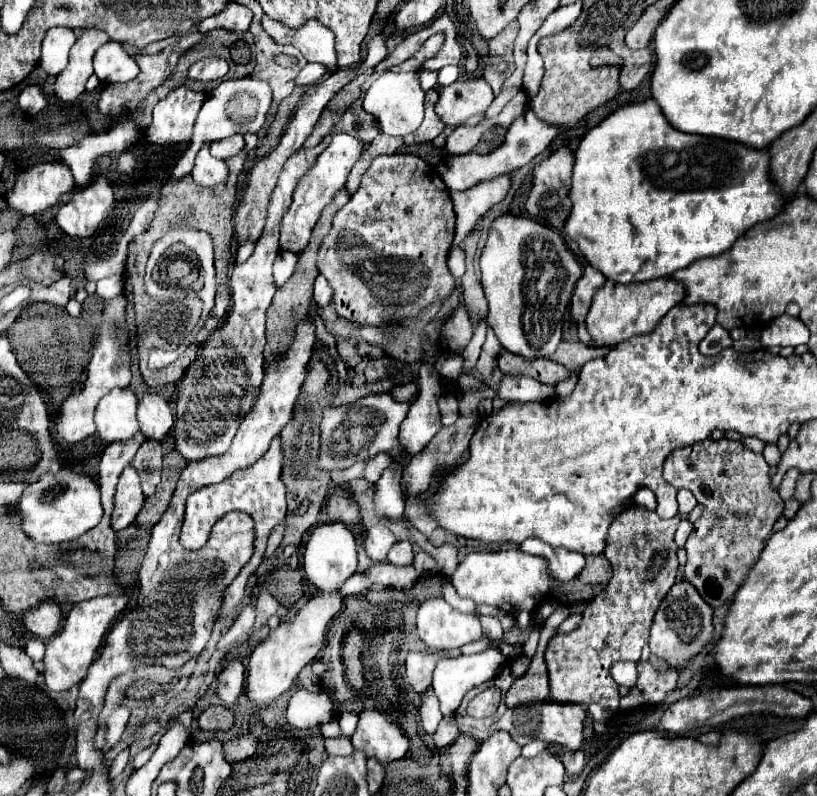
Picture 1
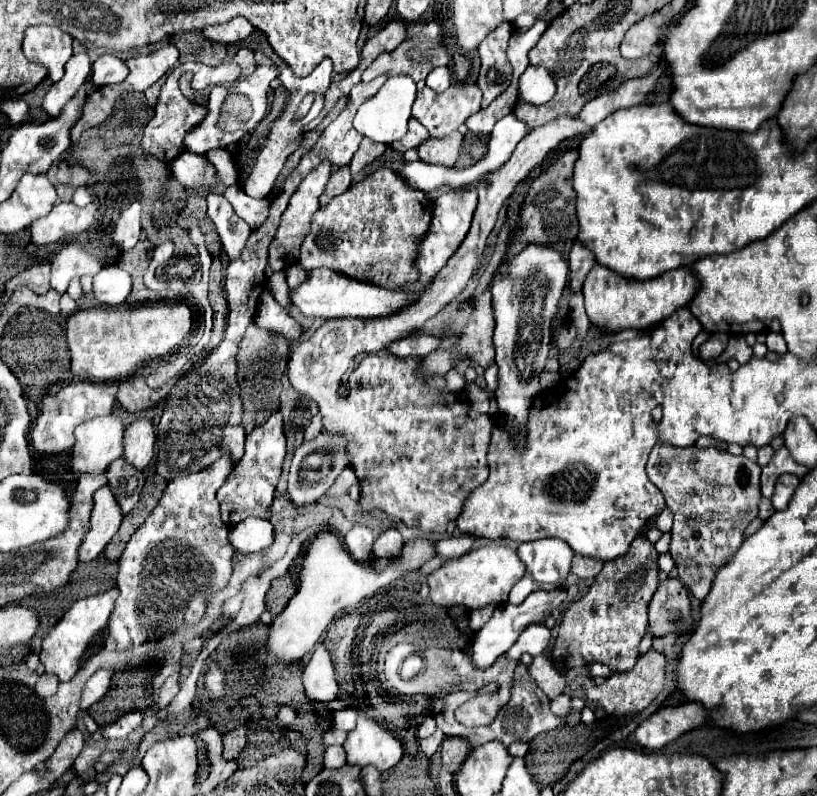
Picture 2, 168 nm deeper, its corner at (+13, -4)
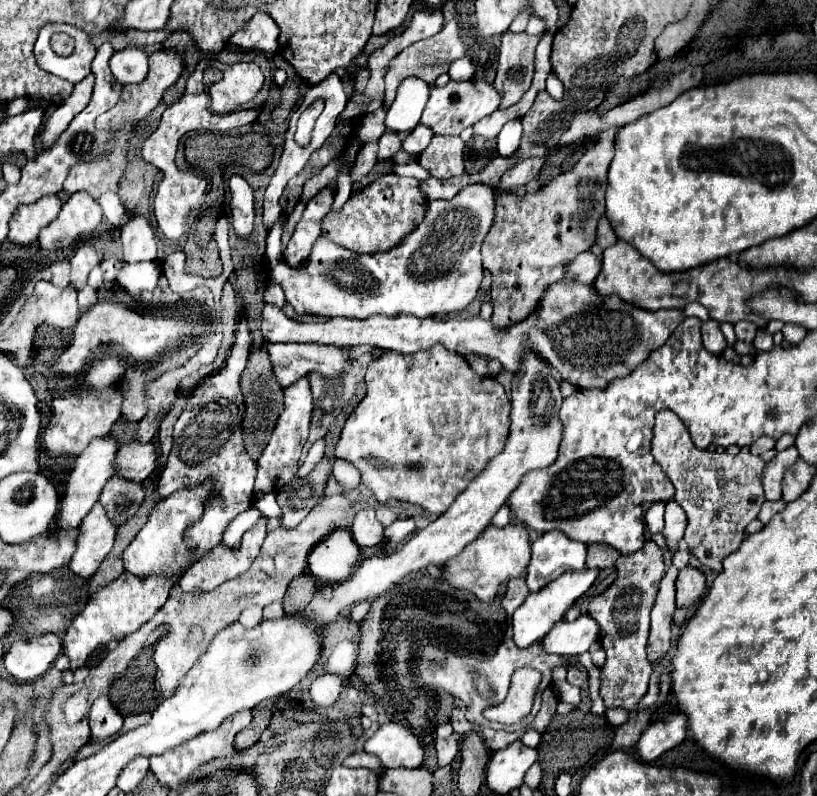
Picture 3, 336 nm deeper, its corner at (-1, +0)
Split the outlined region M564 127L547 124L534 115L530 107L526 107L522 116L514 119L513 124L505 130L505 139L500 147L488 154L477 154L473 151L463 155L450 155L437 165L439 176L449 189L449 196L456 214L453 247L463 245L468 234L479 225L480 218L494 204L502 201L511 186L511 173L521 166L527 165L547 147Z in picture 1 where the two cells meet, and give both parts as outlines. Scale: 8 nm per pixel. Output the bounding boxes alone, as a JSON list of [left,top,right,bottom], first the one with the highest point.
[[437,107,564,191],[449,173,511,247]]

